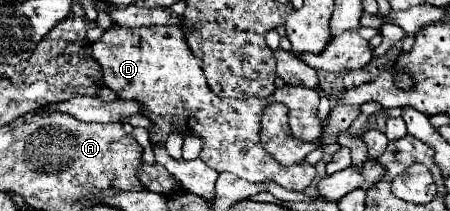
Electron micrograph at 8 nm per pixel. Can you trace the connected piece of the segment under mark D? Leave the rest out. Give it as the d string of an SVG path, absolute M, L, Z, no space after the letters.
M110 27L104 35L92 43L92 57L104 69L104 83L120 95L120 99L138 99L144 103L144 115L156 125L156 133L150 131L152 143L164 143L170 129L176 127L184 135L196 133L204 139L200 159L216 171L230 171L252 183L274 181L290 191L304 191L314 179L316 169L308 163L294 167L282 167L272 161L260 145L258 127L262 107L266 103L286 103L290 115L290 131L302 141L314 141L320 137L318 103L320 97L314 89L284 85L278 87L268 99L220 99L208 87L202 61L194 57L186 43L182 27Z

